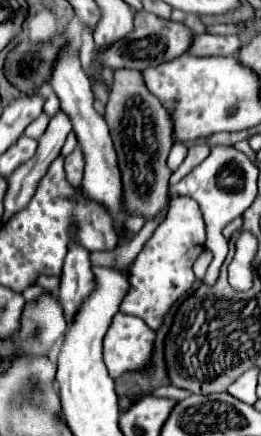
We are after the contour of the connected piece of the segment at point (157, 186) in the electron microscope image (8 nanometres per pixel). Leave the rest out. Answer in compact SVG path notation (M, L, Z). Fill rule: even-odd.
M116 69L104 119L110 127L110 137L118 153L126 211L130 215L142 213L146 215L146 219L152 219L166 205L168 177L170 177L170 169L166 167L166 157L170 153L170 147L174 145L172 141L174 125L170 121L170 115L162 107L158 97L154 97L146 89L140 71Z

